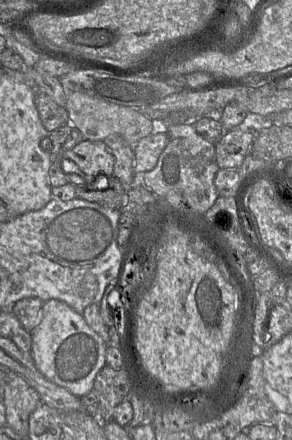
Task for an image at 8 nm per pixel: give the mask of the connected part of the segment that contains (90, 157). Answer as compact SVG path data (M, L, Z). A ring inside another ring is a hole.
M84 139L72 149L51 154L51 163L65 175L68 183L86 185L99 174L112 176L115 158L104 141Z

